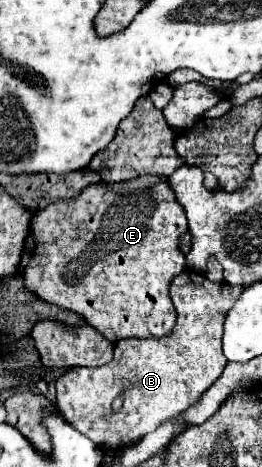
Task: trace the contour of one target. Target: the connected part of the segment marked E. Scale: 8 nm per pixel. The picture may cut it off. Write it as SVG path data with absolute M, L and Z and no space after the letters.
M143 175L141 179L133 179L129 183L89 185L77 197L73 197L69 201L53 201L53 203L49 203L49 207L39 209L33 215L29 235L25 239L25 247L23 247L21 261L19 261L19 275L23 277L23 285L27 291L35 293L45 303L79 313L91 327L95 327L109 341L119 341L119 339L127 339L127 337L139 337L139 339L141 337L163 337L163 335L169 335L169 331L173 329L173 323L175 323L175 311L173 311L173 303L169 299L169 281L173 279L173 275L179 275L185 269L185 255L181 255L181 251L177 251L177 239L185 231L187 231L185 211L175 201L175 195L173 195L167 179L157 179L155 175Z

